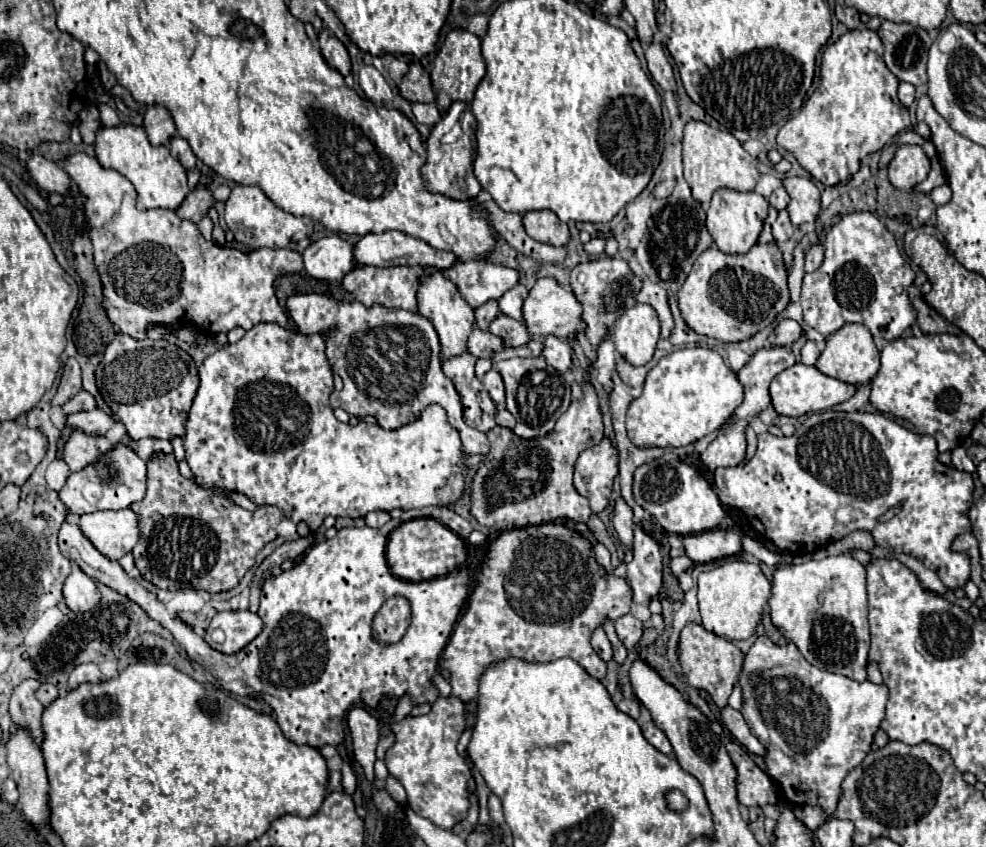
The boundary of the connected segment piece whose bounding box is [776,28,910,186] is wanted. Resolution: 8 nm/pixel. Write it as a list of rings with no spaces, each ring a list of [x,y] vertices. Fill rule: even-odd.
[[[860,28],[848,30],[840,40],[828,44],[822,52],[820,84],[806,100],[800,112],[778,132],[776,142],[796,156],[796,160],[824,186],[834,186],[860,170],[860,160],[882,150],[898,132],[910,126],[908,110],[898,100],[898,78],[884,64],[884,44],[876,32]]]

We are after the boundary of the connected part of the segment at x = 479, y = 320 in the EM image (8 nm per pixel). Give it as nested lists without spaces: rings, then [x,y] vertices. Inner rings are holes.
[[[490,300],[486,304],[482,304],[480,308],[476,308],[476,324],[480,330],[488,330],[490,322],[494,318],[500,316],[500,310],[498,310],[498,302],[496,300]]]

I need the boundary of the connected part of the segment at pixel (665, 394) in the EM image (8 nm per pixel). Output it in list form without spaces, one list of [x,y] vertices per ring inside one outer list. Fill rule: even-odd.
[[[690,348],[676,350],[662,358],[646,376],[644,392],[636,398],[626,412],[626,430],[636,446],[688,446],[706,434],[720,428],[734,410],[742,404],[744,390],[738,382],[736,372],[724,364],[722,356],[710,348]]]

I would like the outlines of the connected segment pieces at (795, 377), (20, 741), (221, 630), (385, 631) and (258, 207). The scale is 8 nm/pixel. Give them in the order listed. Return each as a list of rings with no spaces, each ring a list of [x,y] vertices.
[[[802,362],[794,364],[792,368],[784,370],[782,374],[778,374],[772,384],[770,384],[770,396],[772,396],[772,406],[778,414],[782,416],[790,416],[790,418],[800,418],[808,412],[822,412],[828,410],[840,402],[846,402],[852,398],[852,394],[856,392],[856,388],[852,384],[846,384],[842,380],[830,378],[826,374],[822,374],[816,366],[806,366]]]
[[[16,726],[16,732],[10,734],[6,742],[6,758],[10,766],[10,776],[18,784],[20,806],[22,806],[26,820],[34,826],[48,822],[48,778],[46,778],[46,768],[44,768],[40,746],[30,736],[30,730],[26,730],[24,726]]]
[[[250,610],[244,612],[218,612],[208,630],[206,630],[206,642],[224,654],[234,654],[242,650],[248,642],[252,642],[262,632],[262,620],[258,614],[252,614]]]
[[[402,596],[388,598],[374,616],[372,624],[374,638],[380,644],[398,642],[406,634],[408,624],[410,624],[410,602],[406,602],[406,598]]]
[[[236,184],[232,188],[230,198],[226,200],[224,220],[226,220],[228,228],[234,232],[234,238],[252,248],[288,248],[288,250],[302,252],[302,250],[306,250],[306,246],[310,246],[312,232],[314,232],[314,224],[310,218],[292,216],[292,214],[280,210],[260,190],[260,186]]]

